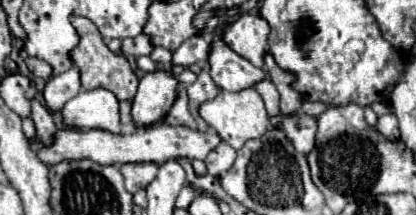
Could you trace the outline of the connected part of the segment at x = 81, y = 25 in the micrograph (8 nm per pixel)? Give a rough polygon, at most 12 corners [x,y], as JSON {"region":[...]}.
{"region":[[72,16],[80,44],[72,60],[82,88],[132,100],[138,90],[126,56],[110,52],[94,22]]}

